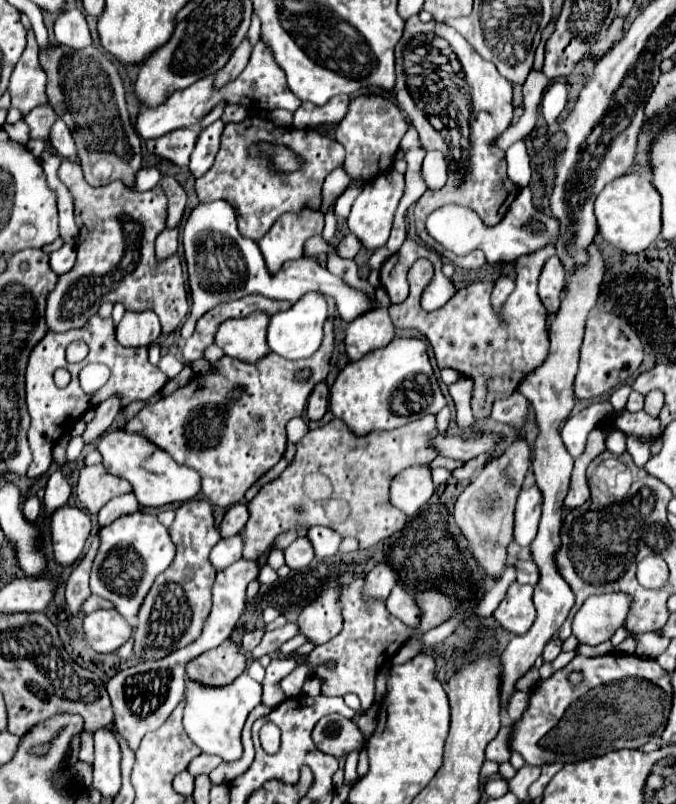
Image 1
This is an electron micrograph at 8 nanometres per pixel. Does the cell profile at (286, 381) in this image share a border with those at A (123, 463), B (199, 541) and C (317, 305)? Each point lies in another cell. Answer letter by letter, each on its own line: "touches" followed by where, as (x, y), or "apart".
A: touches (168, 453)
B: touches (206, 499)
C: touches (305, 357)

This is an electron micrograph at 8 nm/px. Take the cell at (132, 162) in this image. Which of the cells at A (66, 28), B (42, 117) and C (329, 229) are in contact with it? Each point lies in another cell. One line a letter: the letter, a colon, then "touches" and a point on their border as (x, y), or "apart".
A: touches (74, 48)
B: touches (54, 110)
C: apart

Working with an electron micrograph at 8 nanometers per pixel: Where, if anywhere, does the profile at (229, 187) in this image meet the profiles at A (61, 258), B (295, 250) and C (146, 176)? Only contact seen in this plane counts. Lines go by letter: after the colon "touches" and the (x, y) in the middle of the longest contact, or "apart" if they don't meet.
A: apart
B: touches (285, 213)
C: apart

